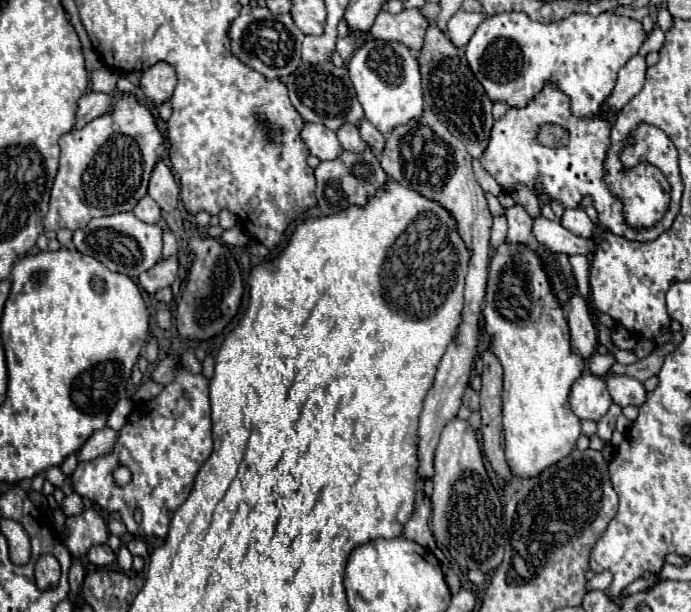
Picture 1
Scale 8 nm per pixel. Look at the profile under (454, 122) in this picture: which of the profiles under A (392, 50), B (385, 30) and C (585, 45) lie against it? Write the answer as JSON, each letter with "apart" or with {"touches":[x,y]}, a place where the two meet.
{"A":{"touches":[421,80]},"B":{"touches":[424,37]},"C":{"touches":[476,77]}}

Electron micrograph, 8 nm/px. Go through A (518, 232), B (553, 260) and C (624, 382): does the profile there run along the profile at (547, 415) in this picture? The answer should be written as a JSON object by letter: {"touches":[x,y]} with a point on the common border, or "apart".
{"A":{"touches":[518,243]},"B":{"touches":[548,279]},"C":"apart"}

